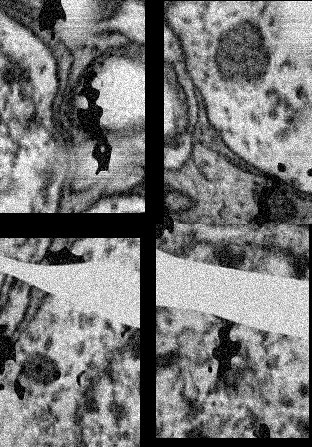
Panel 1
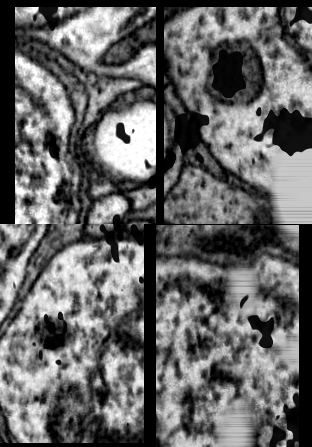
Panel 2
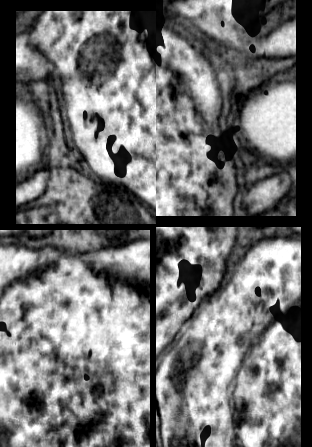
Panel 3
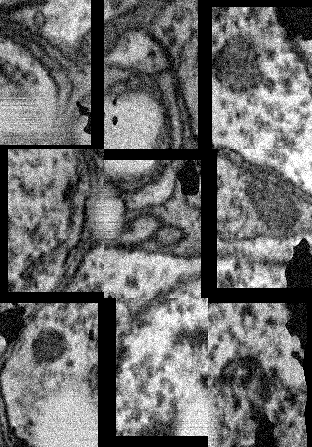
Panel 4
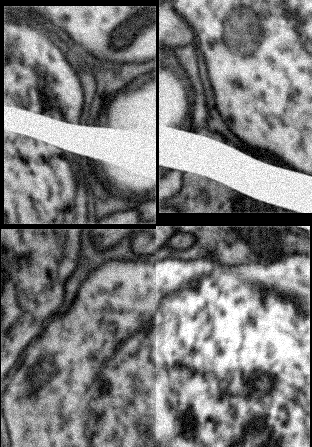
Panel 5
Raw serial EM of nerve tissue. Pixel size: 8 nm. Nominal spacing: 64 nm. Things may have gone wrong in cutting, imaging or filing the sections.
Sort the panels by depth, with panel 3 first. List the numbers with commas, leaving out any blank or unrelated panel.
3, 5, 4, 1, 2

